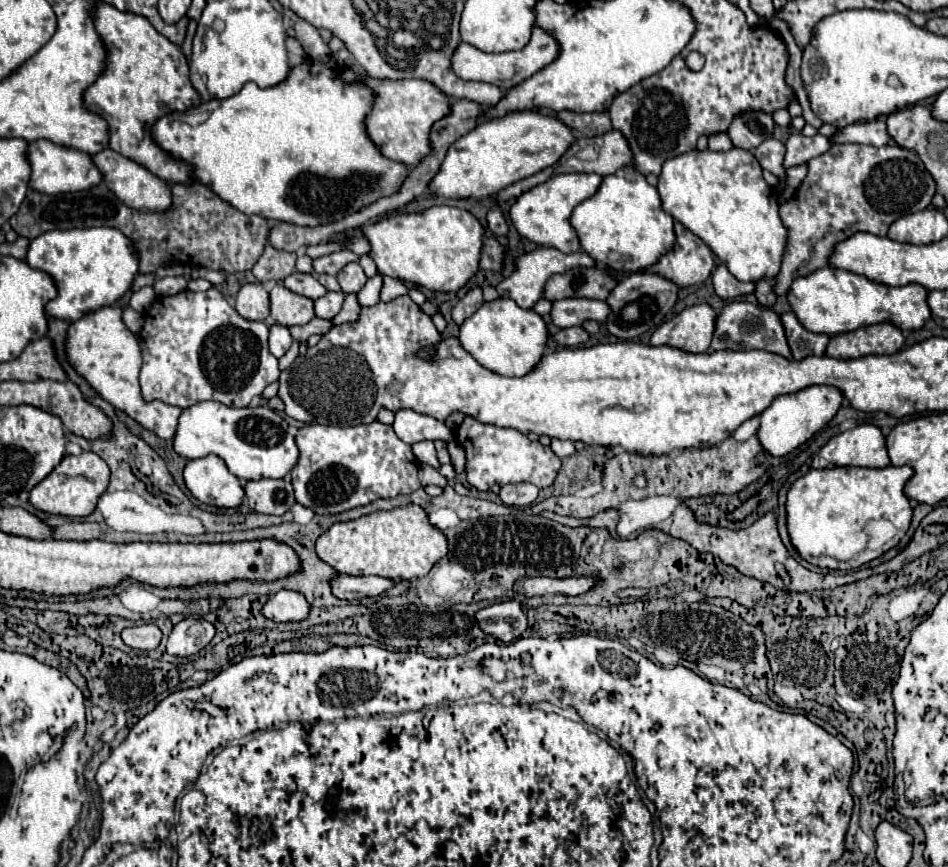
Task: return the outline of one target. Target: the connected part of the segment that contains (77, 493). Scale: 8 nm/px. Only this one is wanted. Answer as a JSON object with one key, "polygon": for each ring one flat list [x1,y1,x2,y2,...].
{"polygon":[[83,452,79,456,67,454,61,464,31,490,29,502,33,508,47,512,47,514,59,514,67,518,85,518,93,514,99,496,107,490,109,486,109,470,107,464,91,452]]}

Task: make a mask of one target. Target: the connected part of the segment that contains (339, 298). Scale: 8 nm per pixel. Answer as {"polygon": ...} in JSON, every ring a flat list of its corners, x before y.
{"polygon":[[327,292,323,298,315,300,315,314,319,318,327,318,327,320,335,318,341,310,343,298,345,298,343,292]]}

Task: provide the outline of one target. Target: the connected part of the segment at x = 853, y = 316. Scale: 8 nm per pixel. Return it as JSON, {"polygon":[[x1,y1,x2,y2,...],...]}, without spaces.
{"polygon":[[821,268,805,278,797,278,787,294,789,304,799,318,799,322,817,334,843,334,863,326,893,322,899,330,919,330,931,320,931,310,927,306,929,290,921,284,907,286,885,286,881,282,873,282,861,274,853,274,841,268]]}

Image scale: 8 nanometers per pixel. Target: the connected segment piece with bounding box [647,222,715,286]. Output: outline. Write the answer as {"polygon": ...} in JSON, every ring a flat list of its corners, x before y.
{"polygon":[[675,222,675,234,677,242,673,250,647,270,673,280,677,286,691,286,707,280,715,266,713,250,679,222]]}

